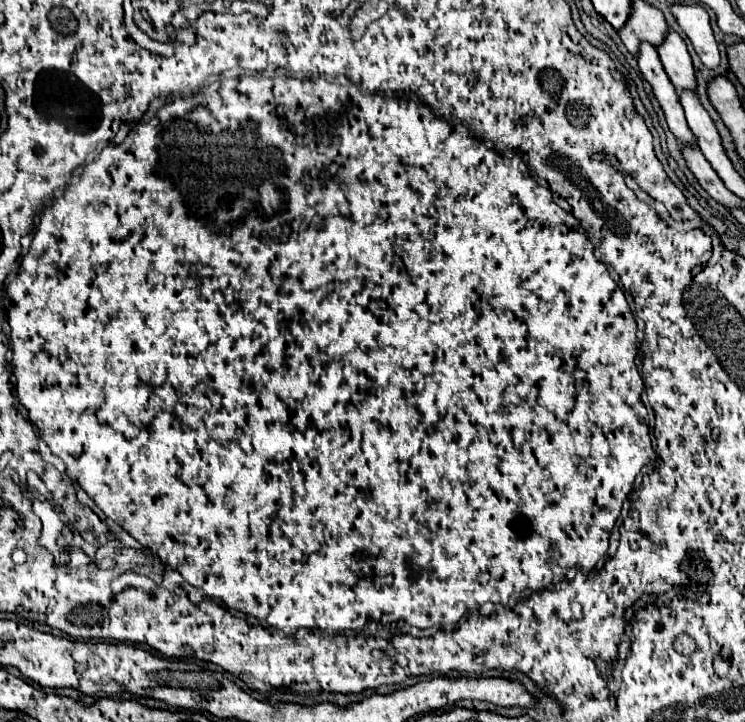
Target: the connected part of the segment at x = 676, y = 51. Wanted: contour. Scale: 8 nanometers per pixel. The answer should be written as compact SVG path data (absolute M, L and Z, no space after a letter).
M669 30L663 46L657 48L657 52L675 88L691 88L691 92L697 92L697 80L695 80L691 54L687 52L683 38L675 30Z

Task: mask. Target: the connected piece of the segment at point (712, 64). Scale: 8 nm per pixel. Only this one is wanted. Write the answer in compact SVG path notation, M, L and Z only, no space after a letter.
M673 4L671 12L677 18L683 32L689 36L701 62L707 68L715 70L719 66L719 48L713 38L709 14L705 12L705 8L699 4Z

